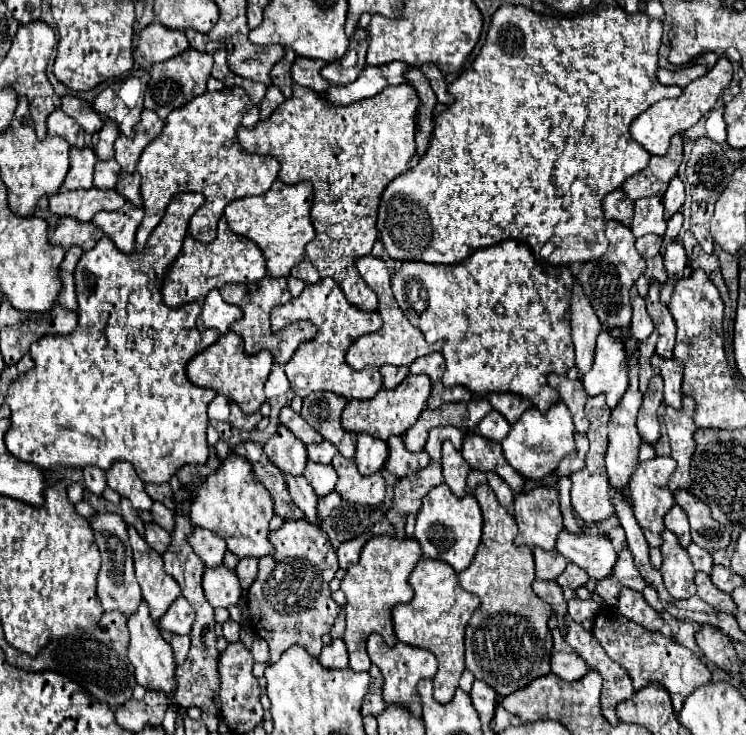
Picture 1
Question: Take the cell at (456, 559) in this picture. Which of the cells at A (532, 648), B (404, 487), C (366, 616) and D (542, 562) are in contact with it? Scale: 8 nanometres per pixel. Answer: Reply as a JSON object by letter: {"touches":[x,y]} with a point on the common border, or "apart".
{"A":{"touches":[481,530]},"B":{"touches":[425,496]},"C":{"touches":[419,545]},"D":"apart"}

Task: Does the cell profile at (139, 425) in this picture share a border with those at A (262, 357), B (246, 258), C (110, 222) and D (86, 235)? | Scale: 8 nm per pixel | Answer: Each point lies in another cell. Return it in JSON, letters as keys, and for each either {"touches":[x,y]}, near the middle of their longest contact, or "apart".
{"A":{"touches":[186,371]},"B":{"touches":[162,279]},"C":{"touches":[117,248]},"D":{"touches":[96,243]}}

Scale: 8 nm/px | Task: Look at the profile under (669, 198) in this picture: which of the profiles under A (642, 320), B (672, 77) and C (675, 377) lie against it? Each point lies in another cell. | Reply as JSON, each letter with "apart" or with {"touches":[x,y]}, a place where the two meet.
{"A":"apart","B":"apart","C":"apart"}

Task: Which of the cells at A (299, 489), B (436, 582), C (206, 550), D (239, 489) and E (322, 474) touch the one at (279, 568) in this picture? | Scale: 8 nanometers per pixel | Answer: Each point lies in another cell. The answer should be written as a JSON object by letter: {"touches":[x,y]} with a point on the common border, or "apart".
{"A":{"touches":[309,522]},"B":"apart","C":"apart","D":{"touches":[271,545]},"E":"apart"}

